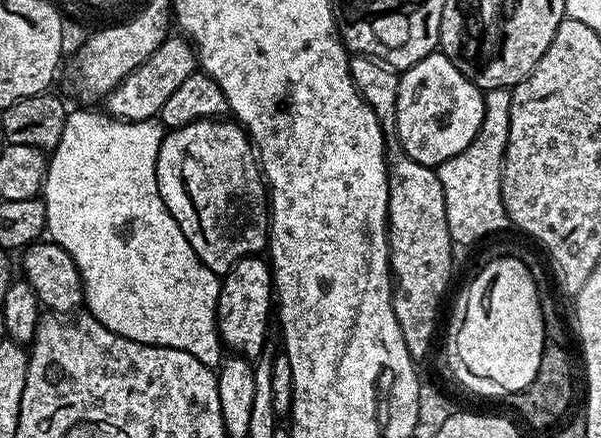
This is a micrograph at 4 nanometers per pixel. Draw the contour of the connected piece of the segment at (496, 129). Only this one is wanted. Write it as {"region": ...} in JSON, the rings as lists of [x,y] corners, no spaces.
{"region":[[[506,87],[487,91],[483,94],[485,101],[484,119],[476,137],[468,148],[454,158],[438,165],[436,169],[441,188],[444,189],[445,219],[448,221],[449,237],[457,246],[472,245],[490,233],[509,226],[509,219],[503,205],[502,165],[507,149],[508,125],[511,123],[511,90]]]}

